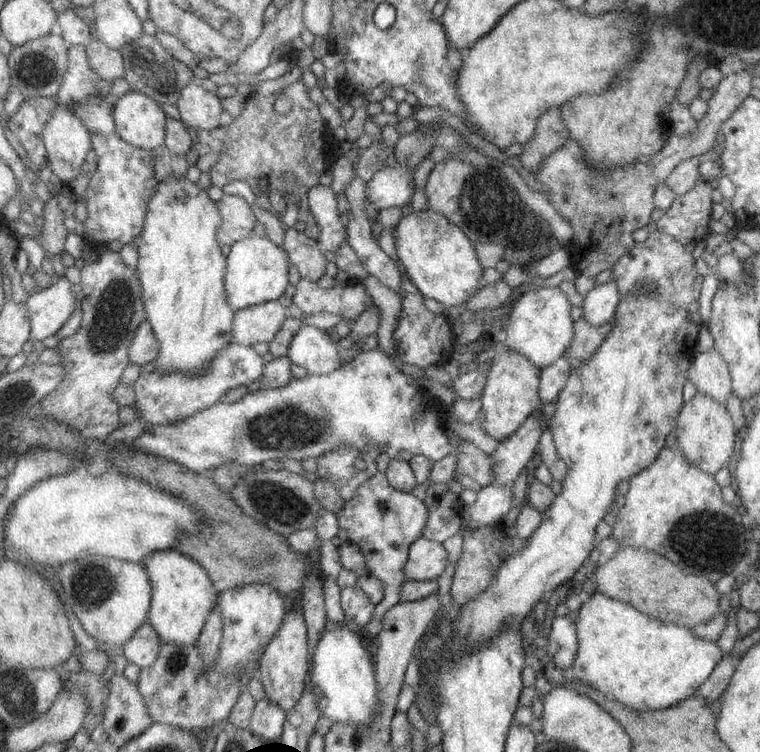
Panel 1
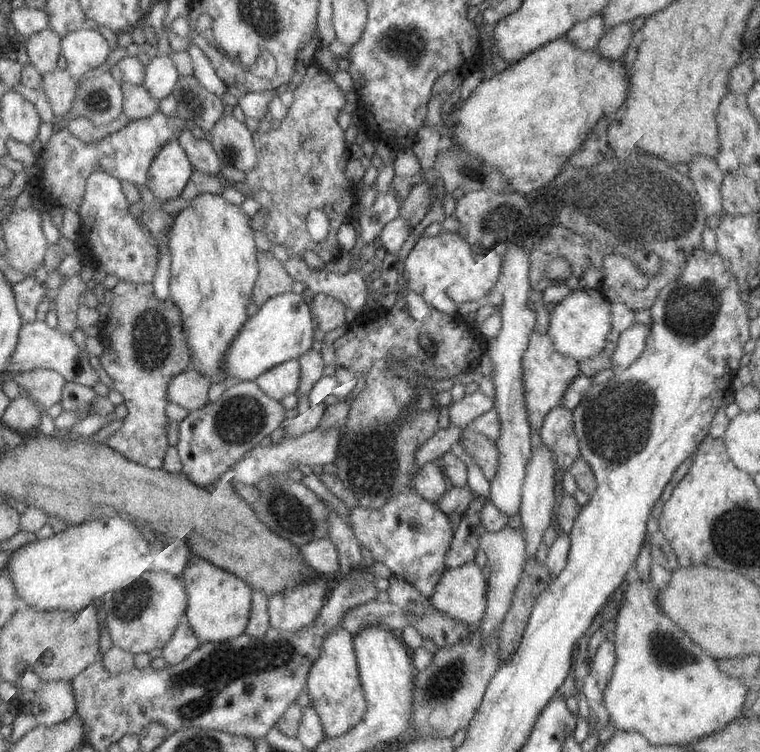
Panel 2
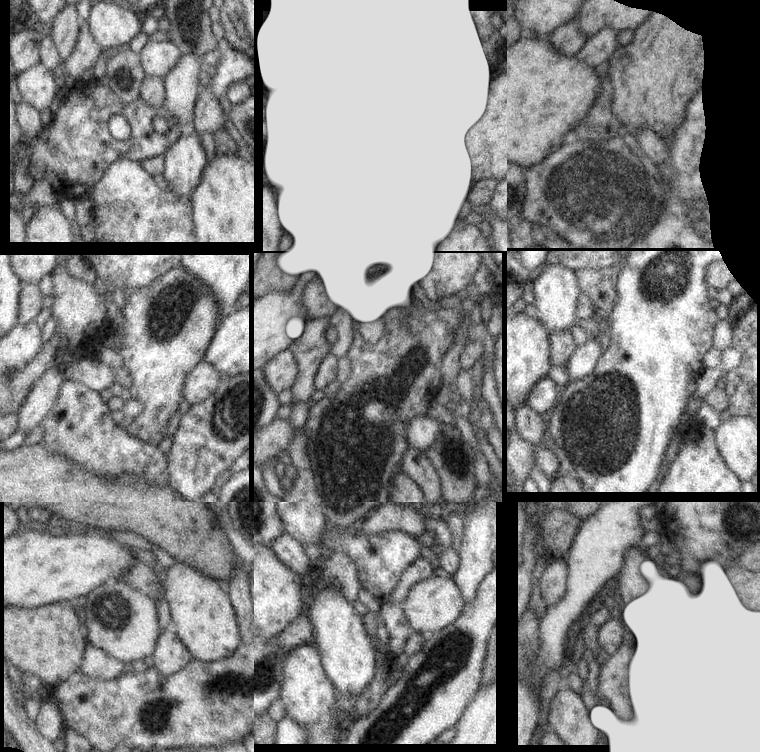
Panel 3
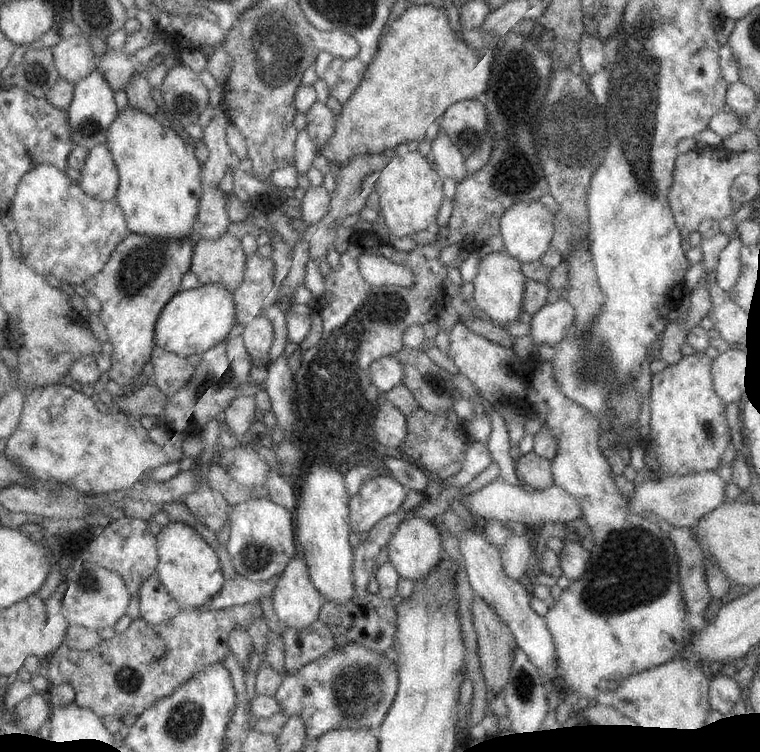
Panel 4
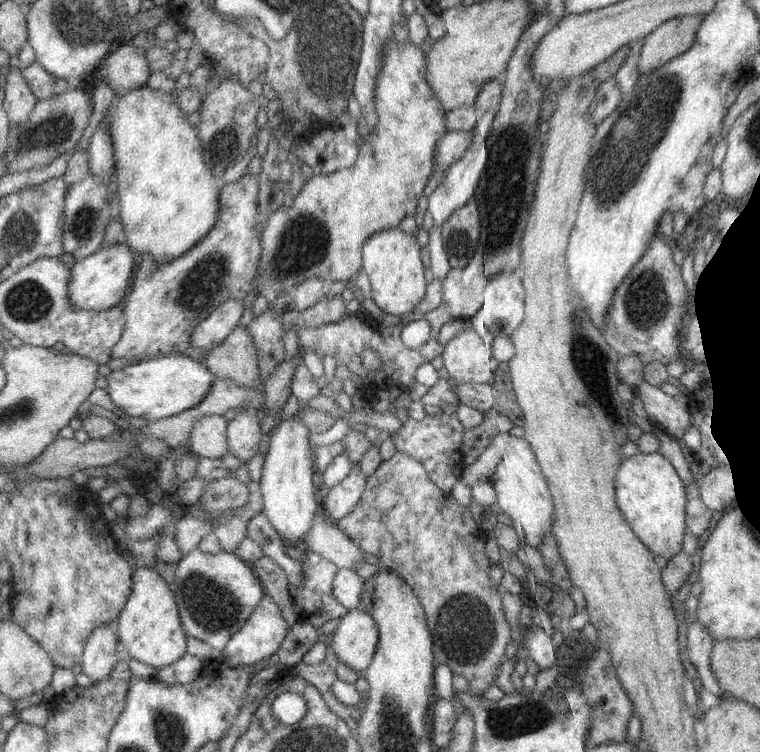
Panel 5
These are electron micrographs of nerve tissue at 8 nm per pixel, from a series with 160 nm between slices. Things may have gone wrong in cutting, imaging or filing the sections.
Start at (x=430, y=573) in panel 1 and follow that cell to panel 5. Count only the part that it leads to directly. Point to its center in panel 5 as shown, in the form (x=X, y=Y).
(x=354, y=641)

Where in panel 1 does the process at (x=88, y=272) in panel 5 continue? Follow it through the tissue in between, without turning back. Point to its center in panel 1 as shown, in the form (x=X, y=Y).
(x=139, y=118)

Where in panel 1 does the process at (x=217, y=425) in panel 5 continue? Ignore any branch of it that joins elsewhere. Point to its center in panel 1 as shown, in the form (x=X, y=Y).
(x=143, y=350)

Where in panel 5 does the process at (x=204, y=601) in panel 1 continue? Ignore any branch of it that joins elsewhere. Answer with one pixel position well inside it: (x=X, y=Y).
(x=150, y=629)

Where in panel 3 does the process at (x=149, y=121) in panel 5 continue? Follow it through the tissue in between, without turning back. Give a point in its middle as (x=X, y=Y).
(x=236, y=210)

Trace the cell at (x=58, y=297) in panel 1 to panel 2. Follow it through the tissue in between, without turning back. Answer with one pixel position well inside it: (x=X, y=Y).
(x=42, y=348)

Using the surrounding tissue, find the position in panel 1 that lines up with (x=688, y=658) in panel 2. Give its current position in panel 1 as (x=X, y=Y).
(x=646, y=637)

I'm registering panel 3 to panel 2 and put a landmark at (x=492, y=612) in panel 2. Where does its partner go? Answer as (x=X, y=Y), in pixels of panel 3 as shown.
(x=471, y=616)

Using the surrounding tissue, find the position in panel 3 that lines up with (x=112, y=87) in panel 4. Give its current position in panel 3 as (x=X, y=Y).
(x=192, y=101)

